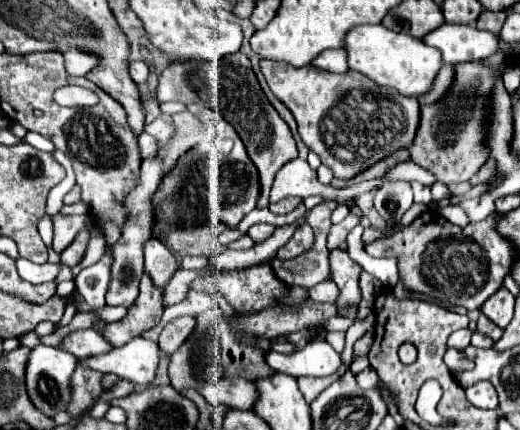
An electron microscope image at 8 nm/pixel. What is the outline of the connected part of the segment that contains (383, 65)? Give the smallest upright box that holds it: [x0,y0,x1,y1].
[343,25,441,97]

